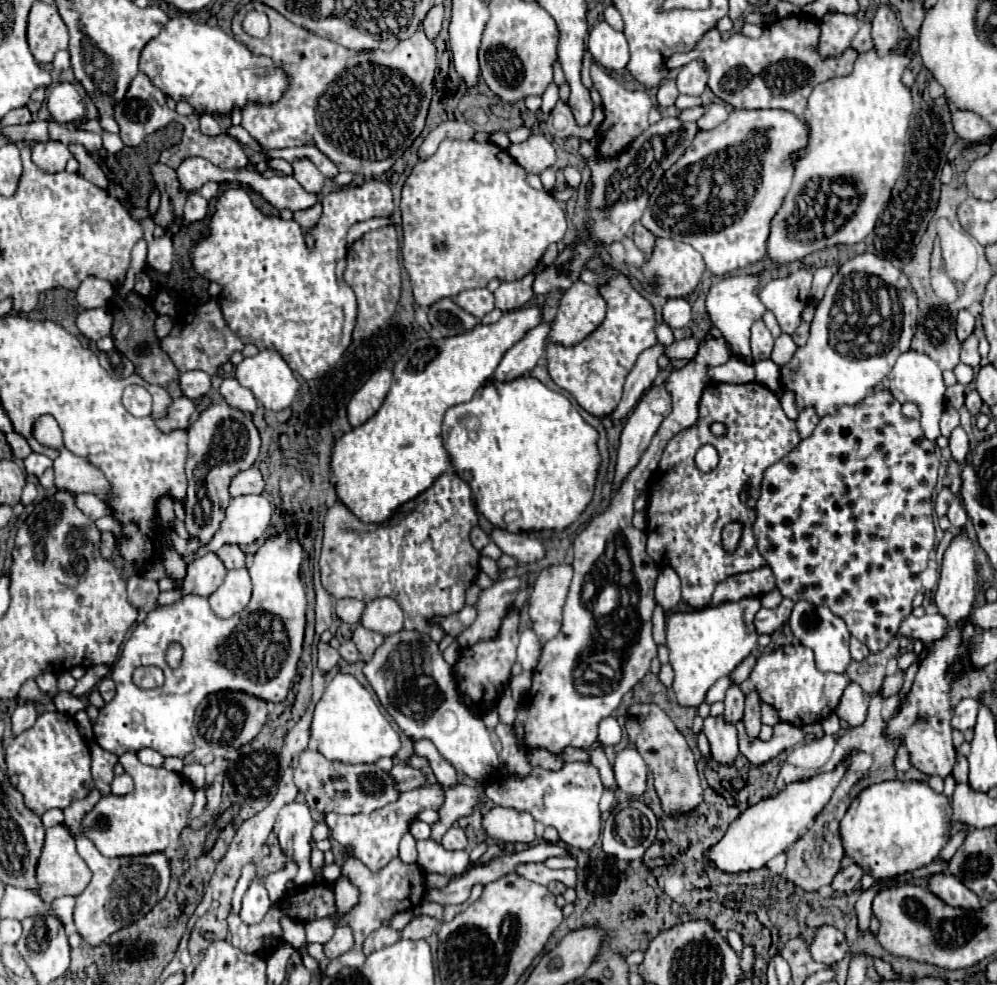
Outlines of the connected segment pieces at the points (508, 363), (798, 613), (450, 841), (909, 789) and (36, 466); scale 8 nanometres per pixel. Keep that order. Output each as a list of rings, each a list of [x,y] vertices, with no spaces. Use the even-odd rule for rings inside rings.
[[[540,323],[532,331],[524,335],[512,349],[508,349],[494,371],[494,381],[512,381],[522,375],[528,375],[536,361],[542,357],[544,347],[548,343],[548,323]]]
[[[798,601],[792,609],[792,615],[790,615],[790,627],[792,627],[792,633],[794,637],[800,639],[802,645],[810,647],[816,655],[816,667],[820,671],[832,671],[832,673],[846,673],[852,657],[850,657],[850,651],[848,651],[848,639],[850,639],[850,633],[846,629],[846,623],[832,615],[830,609],[826,609],[824,605],[816,607],[816,605],[810,605],[808,601]]]
[[[450,827],[442,839],[442,847],[448,851],[466,849],[466,833],[460,827]]]
[[[884,781],[862,789],[840,821],[846,857],[874,879],[892,879],[900,873],[920,869],[936,859],[948,843],[950,801],[920,781]]]
[[[32,453],[32,455],[28,455],[28,457],[24,459],[24,467],[26,467],[28,475],[40,477],[48,467],[52,467],[52,459],[46,457],[46,455],[36,455],[36,453]]]

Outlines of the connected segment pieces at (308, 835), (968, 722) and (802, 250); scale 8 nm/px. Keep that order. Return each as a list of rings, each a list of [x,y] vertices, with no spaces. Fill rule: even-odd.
[[[298,801],[286,805],[278,815],[278,825],[280,849],[298,865],[298,873],[294,877],[296,885],[310,885],[314,881],[314,871],[310,867],[314,819],[308,805]]]
[[[962,699],[956,707],[954,707],[954,715],[952,715],[952,729],[958,731],[966,731],[970,727],[976,725],[976,715],[978,715],[980,703],[976,699]]]
[[[904,37],[900,45],[888,51],[888,55],[884,57],[880,57],[876,49],[860,53],[850,75],[824,81],[810,95],[808,107],[804,111],[804,121],[810,125],[810,145],[796,161],[796,175],[792,187],[786,195],[782,209],[772,221],[768,255],[776,263],[790,263],[802,259],[808,253],[824,247],[840,243],[852,245],[864,241],[864,237],[876,227],[876,219],[888,205],[890,191],[896,179],[904,172],[906,145],[909,143],[908,121],[914,111],[914,103],[910,89],[902,83],[902,73],[906,71],[910,61],[910,39]]]

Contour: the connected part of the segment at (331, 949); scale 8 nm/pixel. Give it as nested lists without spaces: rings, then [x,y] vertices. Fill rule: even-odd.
[[[340,925],[334,933],[334,937],[324,945],[324,955],[328,959],[336,959],[342,953],[346,953],[354,945],[354,935],[348,925]]]

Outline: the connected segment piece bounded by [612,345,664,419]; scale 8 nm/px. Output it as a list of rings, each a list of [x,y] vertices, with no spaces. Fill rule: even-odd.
[[[654,345],[654,349],[646,349],[646,353],[642,353],[632,369],[632,373],[626,379],[624,385],[624,395],[620,405],[614,409],[612,417],[614,419],[622,419],[630,413],[630,409],[638,403],[638,399],[644,395],[646,389],[652,387],[656,375],[658,375],[658,357],[664,353],[662,345]]]

